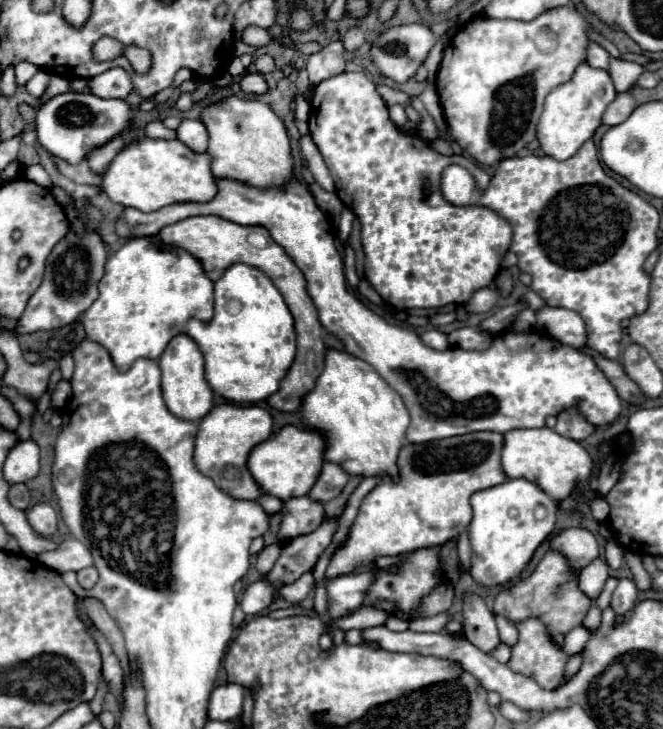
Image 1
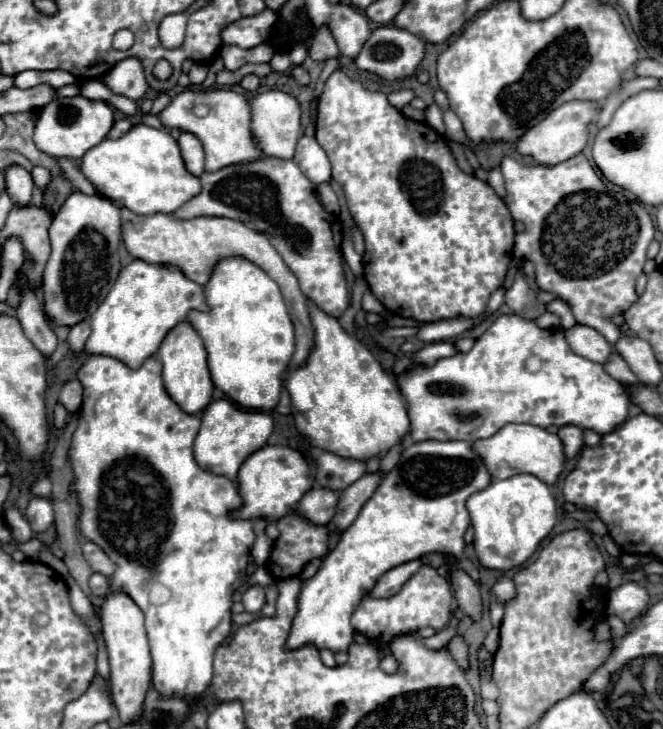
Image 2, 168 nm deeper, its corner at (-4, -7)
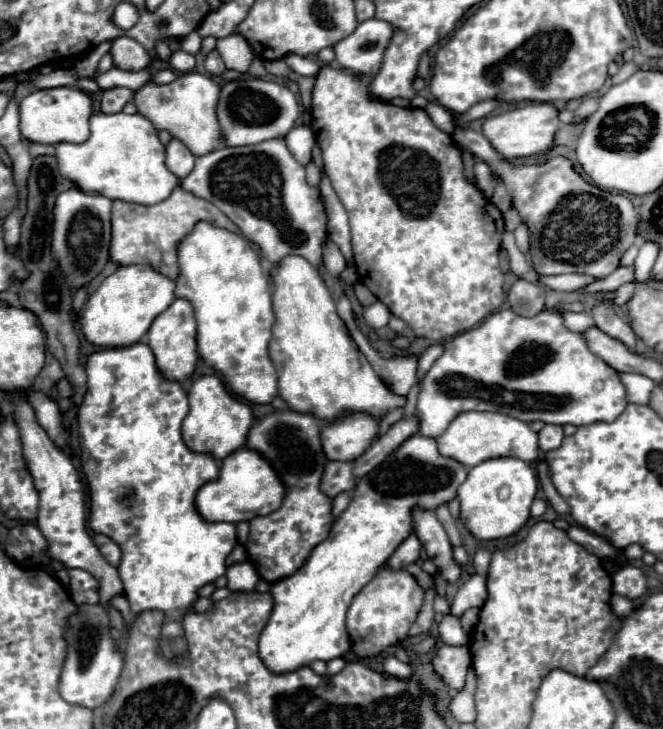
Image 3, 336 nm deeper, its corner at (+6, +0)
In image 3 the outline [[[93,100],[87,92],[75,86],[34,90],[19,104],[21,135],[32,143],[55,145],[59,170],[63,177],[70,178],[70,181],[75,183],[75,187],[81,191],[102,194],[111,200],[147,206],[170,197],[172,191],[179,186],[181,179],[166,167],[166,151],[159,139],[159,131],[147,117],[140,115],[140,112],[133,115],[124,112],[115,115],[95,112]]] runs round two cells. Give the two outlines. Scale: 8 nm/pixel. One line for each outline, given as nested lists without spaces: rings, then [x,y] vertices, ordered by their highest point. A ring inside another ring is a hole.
[[[75,86],[34,90],[19,104],[20,132],[29,142],[40,145],[80,144],[90,137],[90,119],[95,113],[93,100]]]
[[[96,111],[89,128],[90,137],[83,143],[55,145],[59,170],[81,191],[148,206],[164,201],[179,186],[181,179],[166,167],[166,151],[159,139],[159,131],[140,112],[105,115]]]

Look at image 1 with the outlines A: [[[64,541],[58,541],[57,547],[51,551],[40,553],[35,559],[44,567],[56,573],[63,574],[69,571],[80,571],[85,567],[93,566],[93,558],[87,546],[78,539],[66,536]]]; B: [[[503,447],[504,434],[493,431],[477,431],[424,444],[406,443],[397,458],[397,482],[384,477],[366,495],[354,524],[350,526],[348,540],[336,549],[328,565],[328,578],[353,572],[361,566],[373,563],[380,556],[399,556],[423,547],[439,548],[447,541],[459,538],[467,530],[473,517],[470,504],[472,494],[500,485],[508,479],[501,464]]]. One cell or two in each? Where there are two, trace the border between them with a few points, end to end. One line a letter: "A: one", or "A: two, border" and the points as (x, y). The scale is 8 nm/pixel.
A: one
B: one

